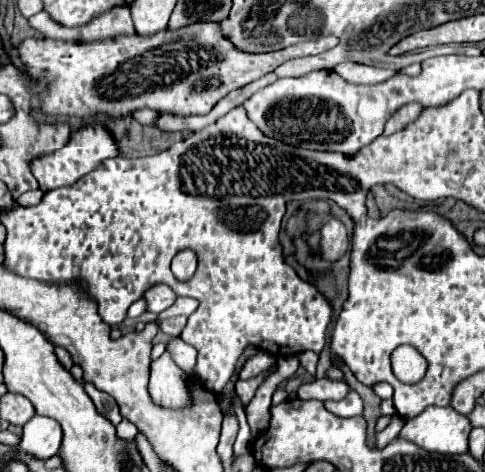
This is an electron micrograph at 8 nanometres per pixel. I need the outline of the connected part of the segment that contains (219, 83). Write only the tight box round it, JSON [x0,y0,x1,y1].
[18,21,338,117]

